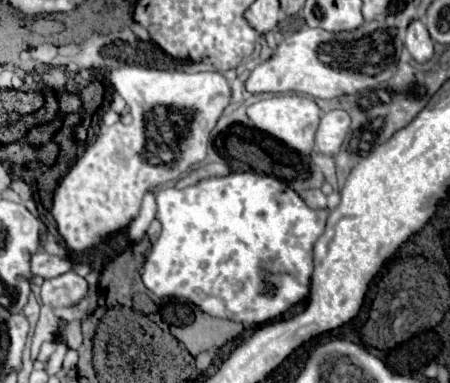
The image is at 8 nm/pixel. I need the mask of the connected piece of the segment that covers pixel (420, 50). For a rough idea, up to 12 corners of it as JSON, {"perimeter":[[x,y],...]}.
{"perimeter":[[422,20],[406,28],[406,48],[416,62],[434,56],[434,42]]}

